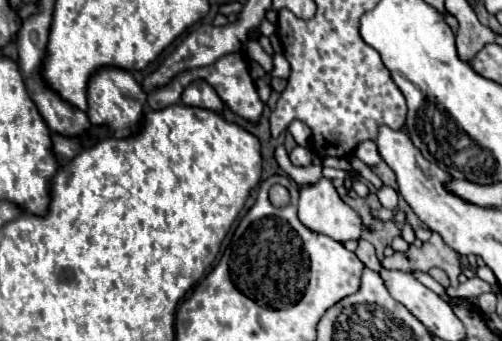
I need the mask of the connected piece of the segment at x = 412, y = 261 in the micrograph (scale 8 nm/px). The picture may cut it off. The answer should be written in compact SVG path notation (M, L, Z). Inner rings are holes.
M431 233L431 239L425 241L421 247L411 245L409 251L395 252L392 256L385 257L381 263L386 269L407 273L411 273L411 271L427 272L429 267L439 267L449 275L451 285L455 285L455 287L458 283L457 277L461 273L457 253L451 247L447 247L443 243L443 239L439 239L439 235L435 235L435 233Z

